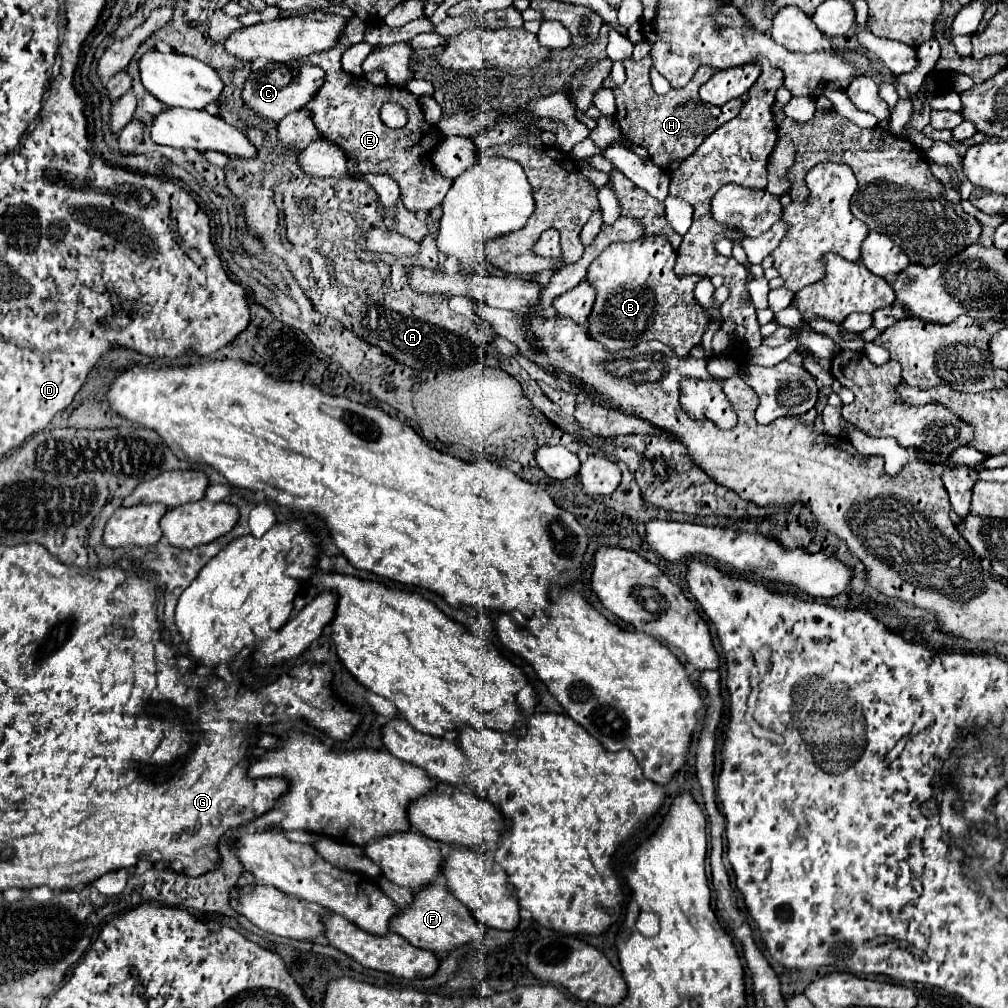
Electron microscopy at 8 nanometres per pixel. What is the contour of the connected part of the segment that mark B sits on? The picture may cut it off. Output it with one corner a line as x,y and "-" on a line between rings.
658,236
656,240
638,238
634,242
610,244
588,266
588,274
586,274
586,280
596,288
596,302
588,318
588,334
592,336
592,340
604,344
608,352
634,348
642,340
658,340
670,346
676,352
676,356
680,358
690,356
692,348
700,344
710,318
694,296
694,284
698,282
698,276
676,276
674,262
676,262
676,252
672,250
670,242
664,236

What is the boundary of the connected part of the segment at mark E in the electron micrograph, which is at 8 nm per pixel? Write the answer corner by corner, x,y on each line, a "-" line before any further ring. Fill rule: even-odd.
352,16
348,20
348,28
344,28
344,36
340,36
340,44
336,48
314,52
314,56
304,58
304,62
320,66
324,70
324,86
316,92
316,96
304,106
318,132
346,154
348,160
356,162
356,168
362,174
388,174
392,176
402,192
402,202
412,212
428,212
436,208
446,192
450,190
450,180
440,176
434,168
426,166
424,158
430,158
432,150
440,144
440,130
436,126
428,126
424,122
424,116
420,112
420,106
416,102
416,96
406,92
406,88
396,86
374,86
364,78
348,76
348,72
342,70
342,62
336,62
342,58
342,52
356,42
362,42
366,24
358,20
358,16
-
342,50
342,52
336,52
-
386,102
400,104
406,110
408,122
400,130
388,128
380,120
380,108

